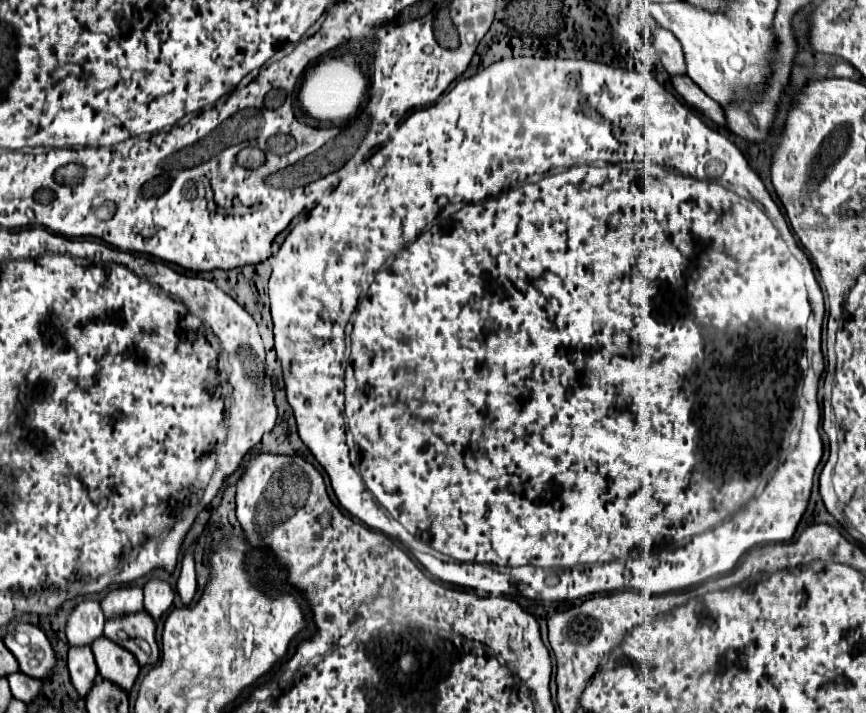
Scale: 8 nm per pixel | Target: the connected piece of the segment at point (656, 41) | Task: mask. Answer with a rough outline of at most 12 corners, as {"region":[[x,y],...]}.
{"region":[[662,26],[652,28],[652,46],[670,76],[684,74],[680,42]]}

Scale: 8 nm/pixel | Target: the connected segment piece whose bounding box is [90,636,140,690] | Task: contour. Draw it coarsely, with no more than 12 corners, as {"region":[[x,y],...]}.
{"region":[[106,636],[90,648],[98,674],[130,690],[140,664]]}

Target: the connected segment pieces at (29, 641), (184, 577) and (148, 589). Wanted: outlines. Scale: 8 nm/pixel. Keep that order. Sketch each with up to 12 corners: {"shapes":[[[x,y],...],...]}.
{"shapes":[[[14,624],[4,636],[20,670],[46,678],[54,650],[32,624]],[[184,552],[176,590],[184,604],[196,594],[194,556]],[[166,580],[144,586],[144,610],[158,620],[174,600]]]}

